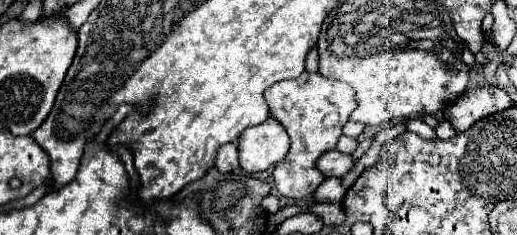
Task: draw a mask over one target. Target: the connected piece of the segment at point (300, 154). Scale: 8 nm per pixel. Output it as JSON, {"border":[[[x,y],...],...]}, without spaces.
{"border":[[[303,72],[299,78],[281,80],[265,90],[265,100],[269,104],[271,116],[275,116],[287,130],[291,138],[291,148],[283,160],[273,168],[275,188],[281,196],[303,200],[309,198],[317,186],[325,180],[323,172],[317,168],[321,154],[333,150],[341,138],[341,128],[355,110],[355,90],[345,82],[325,78],[321,74]]]}

